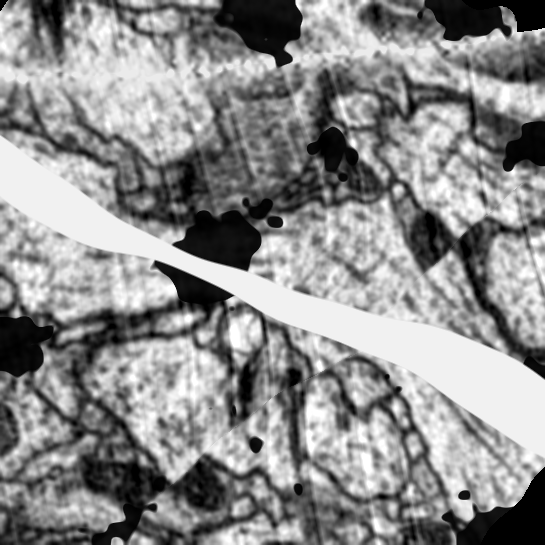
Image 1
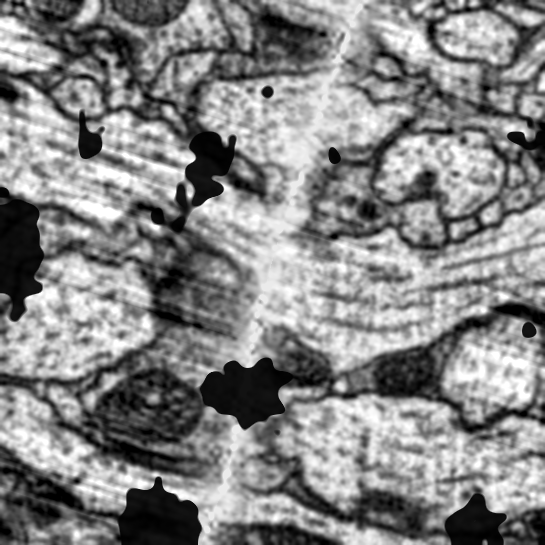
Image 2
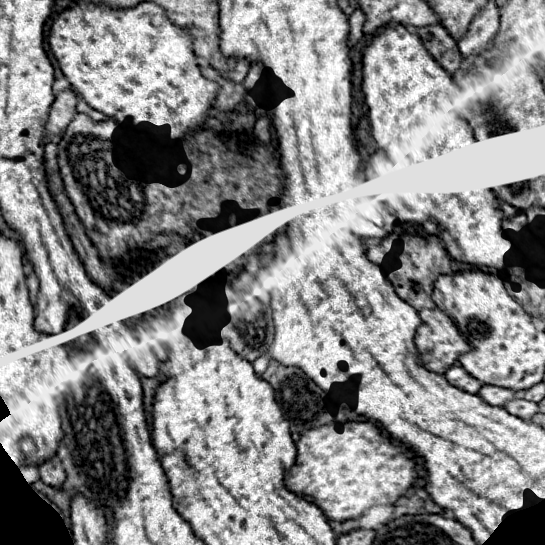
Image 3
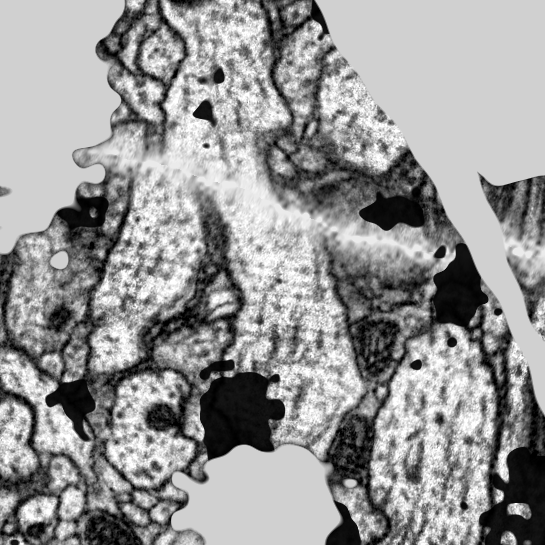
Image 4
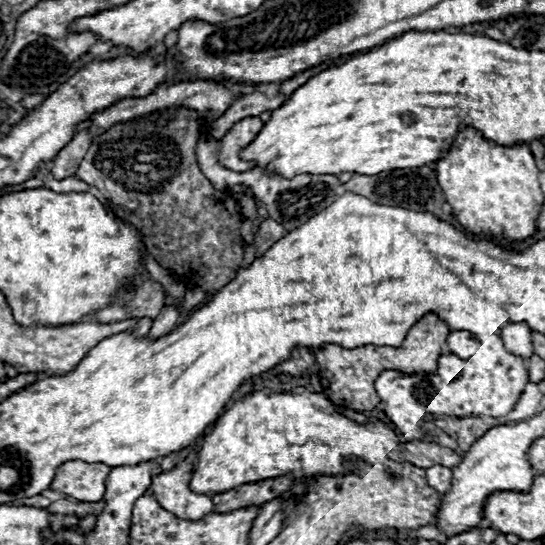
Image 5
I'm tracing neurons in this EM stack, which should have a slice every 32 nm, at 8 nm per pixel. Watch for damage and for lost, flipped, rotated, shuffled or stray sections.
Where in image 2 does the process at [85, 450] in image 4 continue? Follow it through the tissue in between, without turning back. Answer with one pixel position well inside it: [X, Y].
[462, 83]

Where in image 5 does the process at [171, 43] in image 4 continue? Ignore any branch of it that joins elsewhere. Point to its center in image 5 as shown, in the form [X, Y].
[86, 481]

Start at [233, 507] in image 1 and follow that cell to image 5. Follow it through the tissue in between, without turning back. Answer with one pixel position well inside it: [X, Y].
[439, 478]

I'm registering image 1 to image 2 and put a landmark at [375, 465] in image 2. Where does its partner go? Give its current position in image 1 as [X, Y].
[461, 157]

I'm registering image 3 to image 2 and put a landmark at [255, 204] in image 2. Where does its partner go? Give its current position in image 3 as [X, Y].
[348, 170]

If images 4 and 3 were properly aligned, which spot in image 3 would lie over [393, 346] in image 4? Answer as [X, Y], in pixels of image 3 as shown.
[239, 335]

